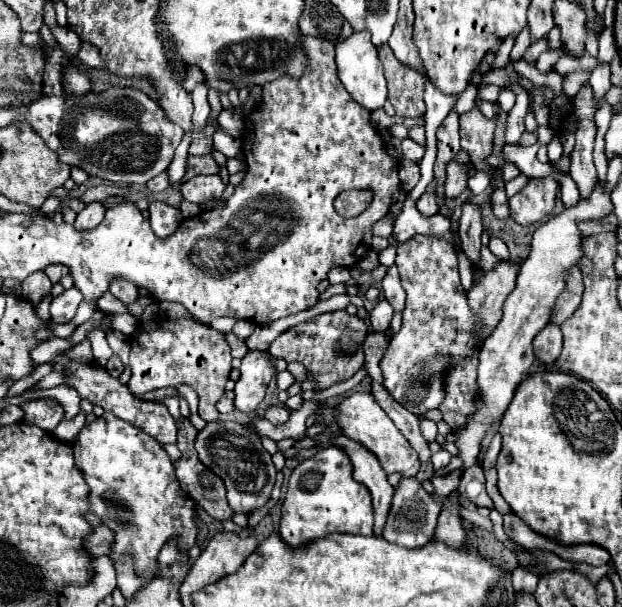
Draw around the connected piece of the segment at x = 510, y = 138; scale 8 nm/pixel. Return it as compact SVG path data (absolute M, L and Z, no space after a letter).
M509 82L507 84L515 94L517 94L517 102L515 102L515 108L509 112L507 116L507 134L505 134L505 142L507 144L515 144L519 142L521 134L525 132L525 126L523 126L523 116L527 114L527 108L529 108L529 94L527 90L517 84L517 82Z

